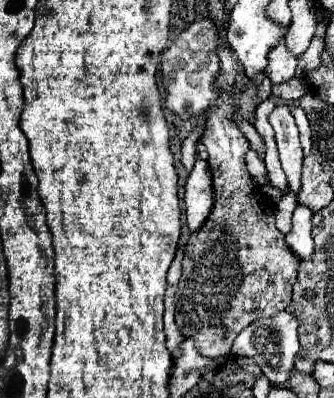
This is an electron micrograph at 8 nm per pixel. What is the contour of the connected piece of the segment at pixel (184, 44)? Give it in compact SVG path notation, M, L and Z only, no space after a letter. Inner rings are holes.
M204 17L192 23L186 31L182 31L170 49L162 55L160 75L166 87L166 107L178 113L182 119L198 115L206 111L214 99L218 97L218 89L214 85L214 77L220 71L218 57L216 57L216 25Z

